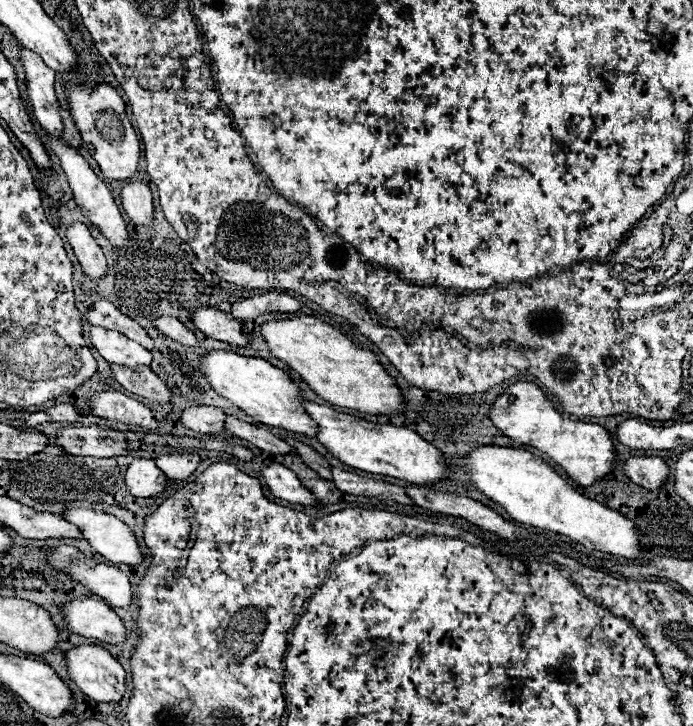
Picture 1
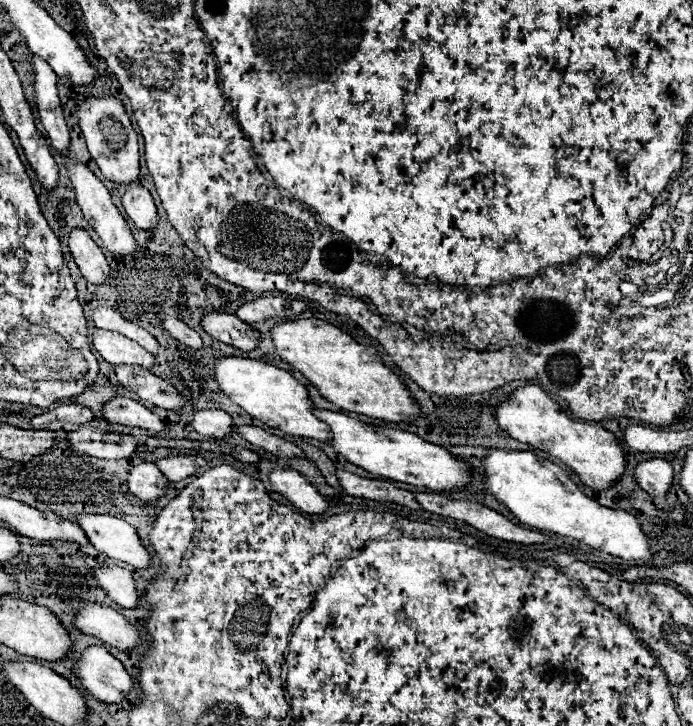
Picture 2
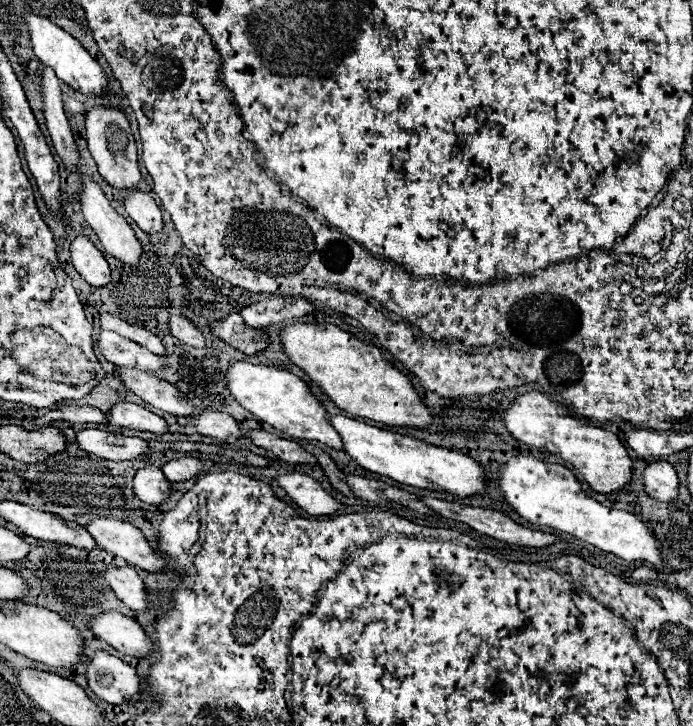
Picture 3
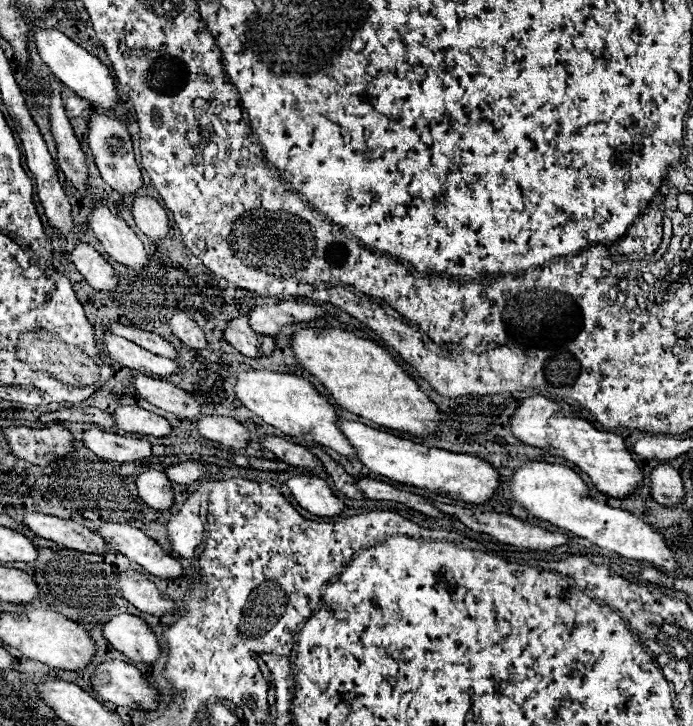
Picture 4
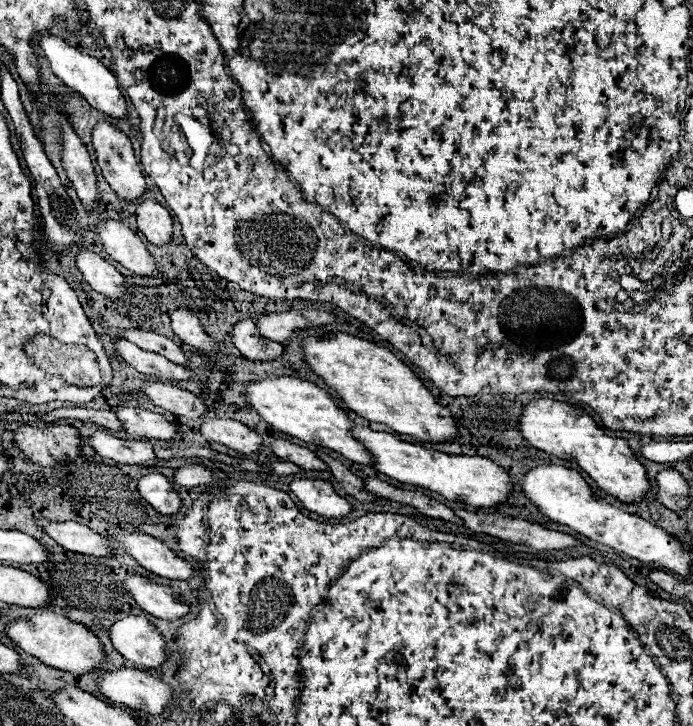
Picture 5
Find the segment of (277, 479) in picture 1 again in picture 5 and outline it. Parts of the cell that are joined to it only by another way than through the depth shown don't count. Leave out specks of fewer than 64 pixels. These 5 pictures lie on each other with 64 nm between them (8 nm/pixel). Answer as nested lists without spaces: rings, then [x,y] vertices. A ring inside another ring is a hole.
[[[294,480],[290,482],[290,490],[298,496],[302,506],[314,514],[326,516],[326,518],[344,518],[352,512],[352,506],[348,500],[338,496],[330,482],[326,480]]]

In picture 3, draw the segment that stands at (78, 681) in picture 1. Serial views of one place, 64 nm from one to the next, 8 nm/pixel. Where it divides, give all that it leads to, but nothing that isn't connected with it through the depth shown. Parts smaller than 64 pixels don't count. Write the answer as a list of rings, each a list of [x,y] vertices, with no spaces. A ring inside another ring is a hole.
[[[106,650],[90,656],[86,680],[88,688],[108,704],[126,704],[132,698],[140,698],[140,678],[136,670]]]

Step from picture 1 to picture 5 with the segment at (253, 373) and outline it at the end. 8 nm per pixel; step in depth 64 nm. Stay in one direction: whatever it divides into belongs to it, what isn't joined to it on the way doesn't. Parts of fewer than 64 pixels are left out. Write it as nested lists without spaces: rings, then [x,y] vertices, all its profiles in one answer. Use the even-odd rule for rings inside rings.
[[[276,376],[276,378],[246,382],[242,386],[242,394],[248,398],[248,404],[252,406],[252,410],[256,410],[276,430],[290,434],[294,438],[300,438],[308,444],[330,448],[348,460],[370,466],[372,458],[370,458],[368,450],[364,446],[360,446],[356,442],[356,438],[350,434],[352,420],[334,402],[334,398],[330,394],[326,394],[322,388],[318,388],[314,382],[300,380],[294,376]]]

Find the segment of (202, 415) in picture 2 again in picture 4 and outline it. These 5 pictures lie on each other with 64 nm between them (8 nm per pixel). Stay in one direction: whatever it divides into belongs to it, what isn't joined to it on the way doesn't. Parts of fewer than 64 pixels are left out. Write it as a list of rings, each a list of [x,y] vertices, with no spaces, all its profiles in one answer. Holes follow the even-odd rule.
[[[202,416],[198,420],[198,432],[204,438],[216,440],[230,448],[246,448],[252,440],[248,428],[230,416]]]

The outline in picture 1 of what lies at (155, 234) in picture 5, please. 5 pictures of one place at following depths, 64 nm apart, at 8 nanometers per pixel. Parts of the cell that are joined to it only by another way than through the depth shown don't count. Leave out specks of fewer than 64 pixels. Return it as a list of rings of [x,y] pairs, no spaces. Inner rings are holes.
[[[136,180],[126,182],[120,190],[120,198],[132,222],[142,226],[148,226],[148,222],[152,222],[152,216],[154,216],[152,190],[144,182],[136,182]]]

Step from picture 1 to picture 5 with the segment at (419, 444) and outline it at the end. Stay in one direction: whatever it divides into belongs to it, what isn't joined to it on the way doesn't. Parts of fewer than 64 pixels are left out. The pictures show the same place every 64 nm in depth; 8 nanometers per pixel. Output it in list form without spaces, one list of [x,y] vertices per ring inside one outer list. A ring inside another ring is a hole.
[[[354,424],[350,432],[370,452],[372,468],[402,484],[428,488],[432,492],[442,494],[446,500],[464,502],[476,508],[492,508],[492,506],[504,504],[508,494],[512,492],[512,480],[508,478],[508,474],[488,458],[454,456],[454,454],[444,454],[438,450],[428,450],[424,446],[398,440],[388,432],[376,432],[366,426],[358,426],[358,424]]]

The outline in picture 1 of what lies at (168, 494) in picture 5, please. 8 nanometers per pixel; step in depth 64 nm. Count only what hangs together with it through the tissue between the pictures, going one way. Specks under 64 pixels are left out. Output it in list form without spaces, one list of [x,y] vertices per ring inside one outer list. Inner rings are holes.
[[[134,458],[124,472],[124,484],[136,498],[158,496],[166,488],[166,482],[168,478],[156,468],[152,458]]]

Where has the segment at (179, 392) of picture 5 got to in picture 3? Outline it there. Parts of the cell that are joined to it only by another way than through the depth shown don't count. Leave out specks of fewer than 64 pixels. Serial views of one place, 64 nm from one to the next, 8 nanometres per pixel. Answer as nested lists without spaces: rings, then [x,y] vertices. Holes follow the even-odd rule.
[[[120,368],[120,378],[128,390],[140,396],[144,402],[174,414],[174,416],[190,416],[194,414],[194,406],[184,394],[166,380],[156,378],[150,372],[142,372],[138,368]]]

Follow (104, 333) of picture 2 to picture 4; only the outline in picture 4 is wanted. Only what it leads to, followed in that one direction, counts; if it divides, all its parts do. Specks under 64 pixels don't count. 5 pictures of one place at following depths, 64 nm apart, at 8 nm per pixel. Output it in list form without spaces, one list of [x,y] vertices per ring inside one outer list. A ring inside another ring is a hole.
[[[104,332],[102,348],[108,352],[108,356],[114,362],[120,362],[122,366],[134,368],[134,370],[148,374],[148,376],[168,376],[168,374],[178,372],[178,366],[174,364],[174,360],[164,358],[164,356],[156,356],[156,354],[136,346],[134,342],[120,338],[112,332]]]

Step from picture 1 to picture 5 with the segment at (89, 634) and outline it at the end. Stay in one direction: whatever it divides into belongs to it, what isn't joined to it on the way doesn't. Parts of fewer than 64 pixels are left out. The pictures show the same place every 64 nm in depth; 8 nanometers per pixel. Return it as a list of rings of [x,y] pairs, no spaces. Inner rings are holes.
[[[126,616],[114,622],[110,640],[124,658],[144,668],[156,668],[166,660],[164,636],[142,616]]]

